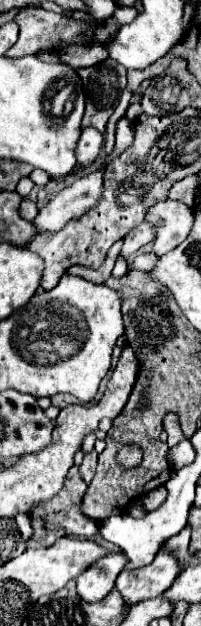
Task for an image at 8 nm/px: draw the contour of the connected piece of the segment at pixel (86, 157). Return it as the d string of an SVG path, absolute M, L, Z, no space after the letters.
M86 128L82 130L82 136L78 140L76 146L76 166L80 166L80 170L92 166L92 162L96 160L100 148L102 148L102 134L96 132L94 128Z

